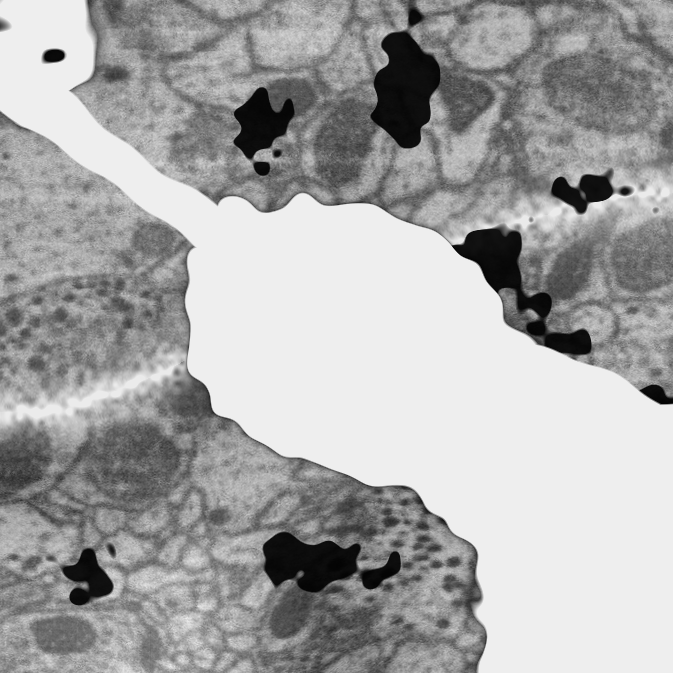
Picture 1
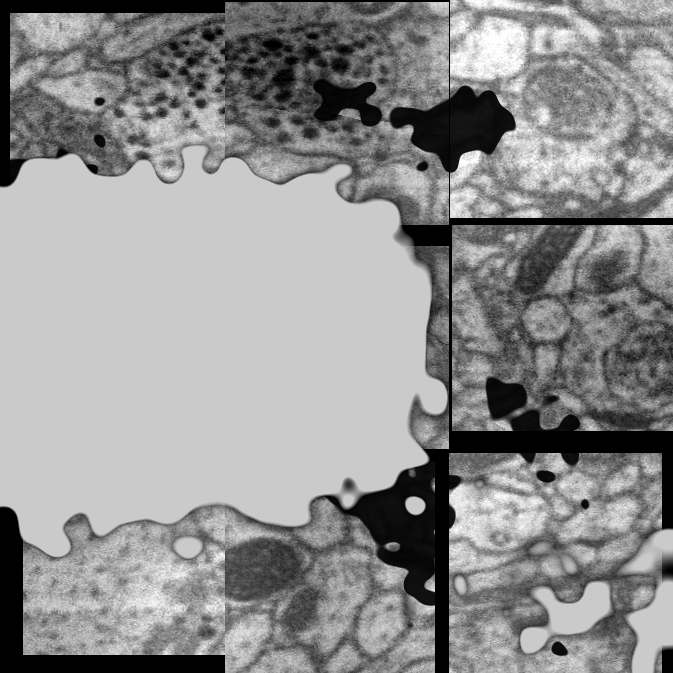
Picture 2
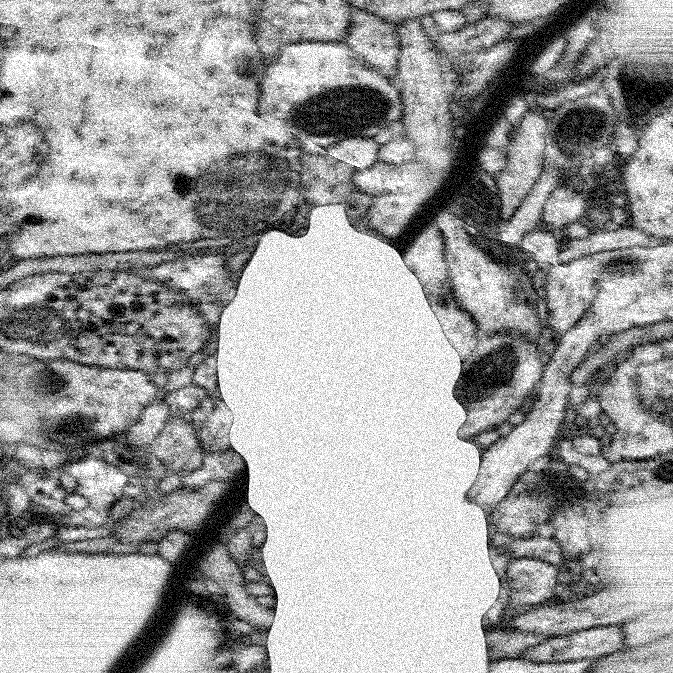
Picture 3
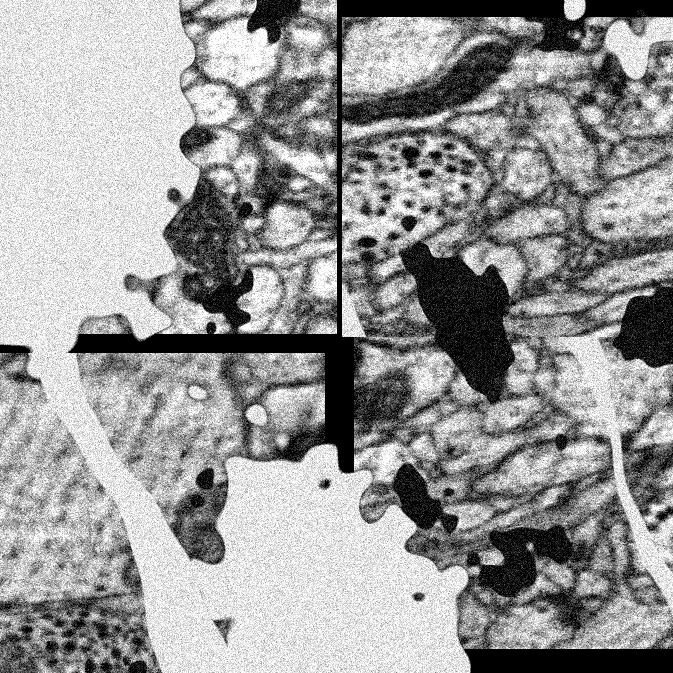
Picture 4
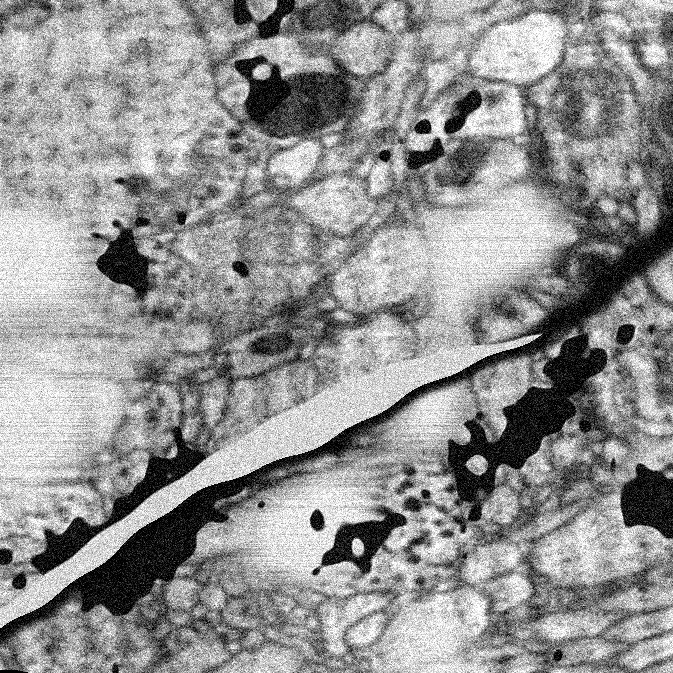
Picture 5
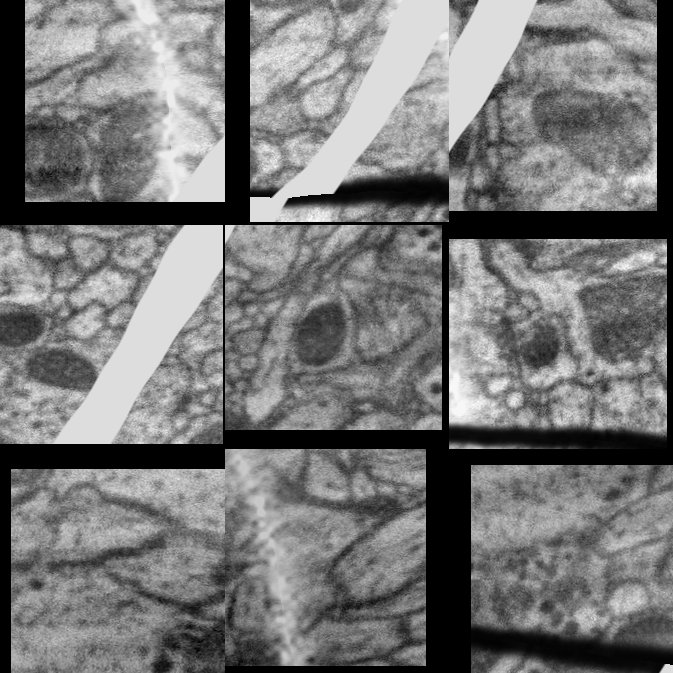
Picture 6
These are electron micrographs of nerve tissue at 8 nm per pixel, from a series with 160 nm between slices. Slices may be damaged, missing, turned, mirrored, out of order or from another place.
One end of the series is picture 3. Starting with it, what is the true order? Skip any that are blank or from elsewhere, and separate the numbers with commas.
3, 4, 5, 2, 1, 6

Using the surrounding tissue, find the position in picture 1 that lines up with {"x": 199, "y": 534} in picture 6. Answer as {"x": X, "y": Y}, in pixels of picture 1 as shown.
{"x": 206, "y": 38}

